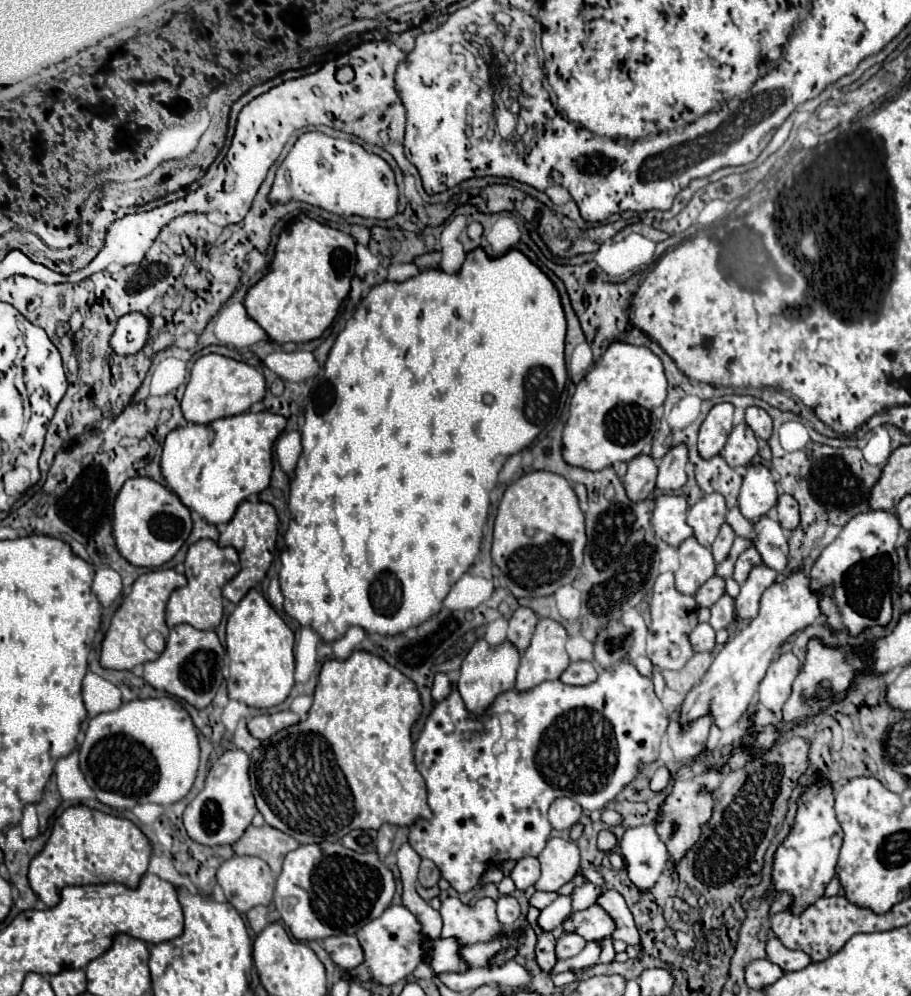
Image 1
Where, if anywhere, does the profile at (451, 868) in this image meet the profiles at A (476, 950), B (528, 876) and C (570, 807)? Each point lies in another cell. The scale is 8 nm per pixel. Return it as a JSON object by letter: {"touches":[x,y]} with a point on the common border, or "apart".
{"A":"apart","B":{"touches":[526,857]},"C":{"touches":[553,801]}}

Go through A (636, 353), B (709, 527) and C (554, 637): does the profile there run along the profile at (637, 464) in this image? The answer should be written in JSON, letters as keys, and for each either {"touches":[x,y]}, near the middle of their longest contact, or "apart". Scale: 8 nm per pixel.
{"A":{"touches":[635,457]},"B":"apart","C":"apart"}

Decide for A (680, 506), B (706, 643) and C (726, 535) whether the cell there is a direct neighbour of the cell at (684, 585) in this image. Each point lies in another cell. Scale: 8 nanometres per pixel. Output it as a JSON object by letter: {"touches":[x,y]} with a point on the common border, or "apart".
{"A":{"touches":[684,541]},"B":"apart","C":{"touches":[713,556]}}

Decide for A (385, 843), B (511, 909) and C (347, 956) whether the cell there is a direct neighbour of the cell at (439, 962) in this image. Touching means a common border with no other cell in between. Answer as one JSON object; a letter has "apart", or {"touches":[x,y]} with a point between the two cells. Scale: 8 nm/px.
{"A":"apart","B":"apart","C":"apart"}

